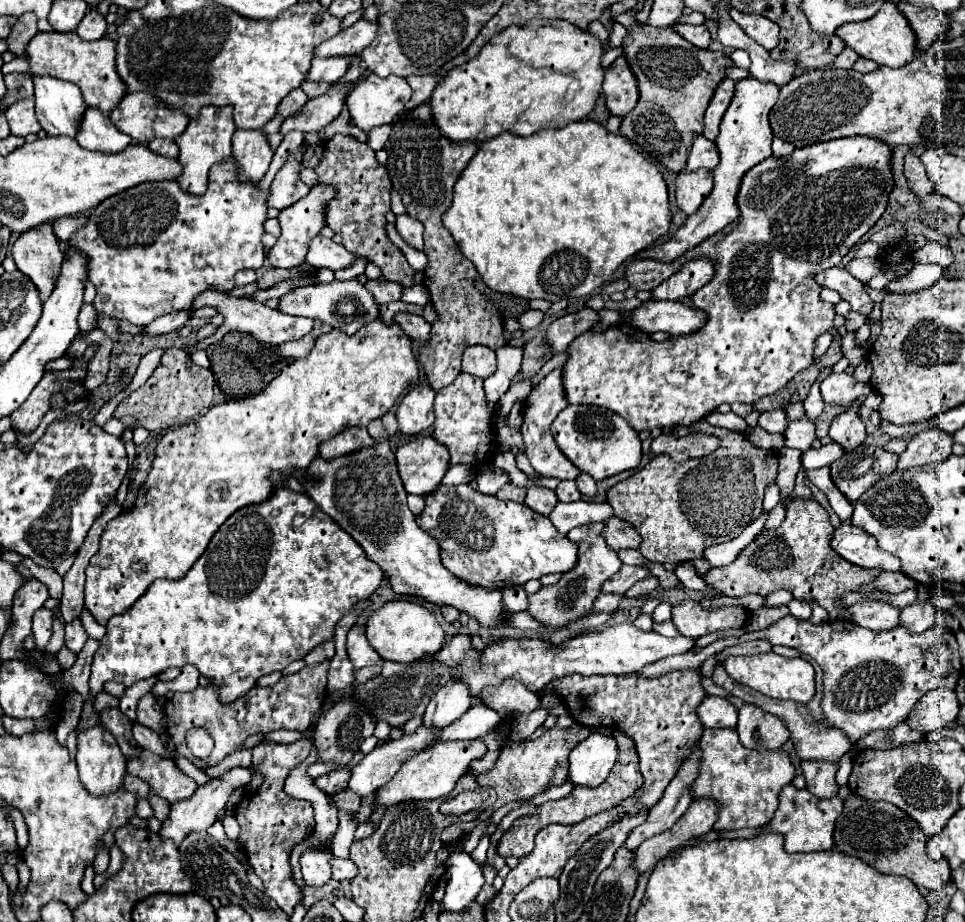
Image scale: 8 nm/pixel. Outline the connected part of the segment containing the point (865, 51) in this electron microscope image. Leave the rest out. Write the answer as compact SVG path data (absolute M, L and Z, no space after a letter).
M884 2L880 12L876 12L876 16L864 20L864 22L852 22L852 24L844 24L836 30L836 36L844 40L844 44L848 48L852 48L858 56L874 60L880 66L892 66L892 68L900 68L904 64L908 64L910 60L914 60L916 56L916 42L914 42L914 32L908 24L908 20L898 12L896 4L892 2Z

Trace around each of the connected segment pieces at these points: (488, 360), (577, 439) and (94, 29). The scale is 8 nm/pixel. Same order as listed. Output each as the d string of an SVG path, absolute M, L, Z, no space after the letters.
M468 346L462 354L462 370L478 378L488 378L496 370L496 352L488 346Z
M566 406L552 422L552 436L566 458L582 472L588 472L594 480L604 480L624 470L632 470L640 464L642 446L638 432L630 424L598 406Z
M90 8L90 12L84 16L84 20L80 22L80 26L76 28L76 34L82 40L98 40L106 34L108 22L106 16L98 12L98 8Z

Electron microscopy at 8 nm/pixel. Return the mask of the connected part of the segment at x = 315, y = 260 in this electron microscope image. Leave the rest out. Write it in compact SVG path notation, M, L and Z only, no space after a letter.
M316 236L310 244L306 262L314 268L330 268L330 270L340 270L352 266L356 260L364 260L364 256L358 256L350 250L346 250L342 244L336 244L328 238Z

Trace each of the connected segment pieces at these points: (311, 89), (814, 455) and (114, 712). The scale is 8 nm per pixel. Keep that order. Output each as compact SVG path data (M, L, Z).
M304 82L302 86L300 86L302 90L304 90L304 94L308 96L308 98L318 98L318 96L322 96L322 94L326 94L328 92L328 84L326 82L322 82L322 84L316 84L316 82Z
M830 442L826 446L822 446L820 450L808 450L802 454L802 466L806 470L810 468L822 468L822 466L830 466L836 458L840 458L844 454L844 448L836 442Z
M120 708L102 710L100 722L104 728L108 728L114 734L124 756L138 756L140 754L140 746L132 738L132 722L128 720L128 716L122 714Z

